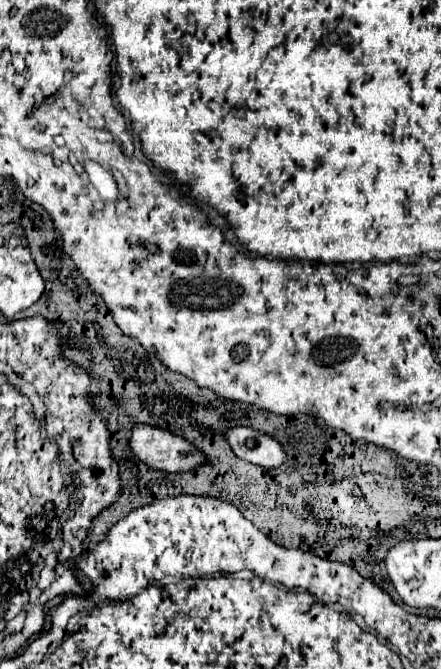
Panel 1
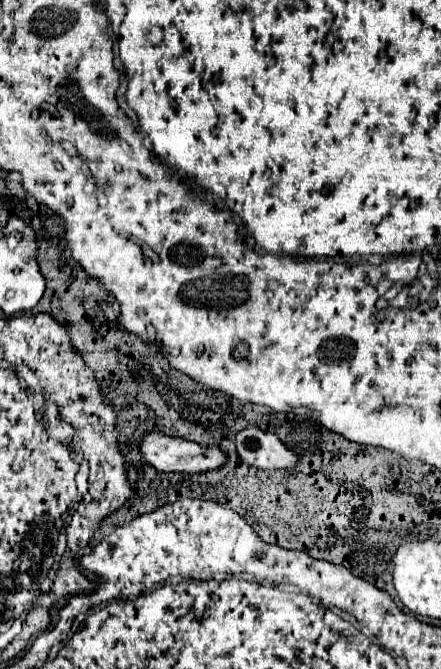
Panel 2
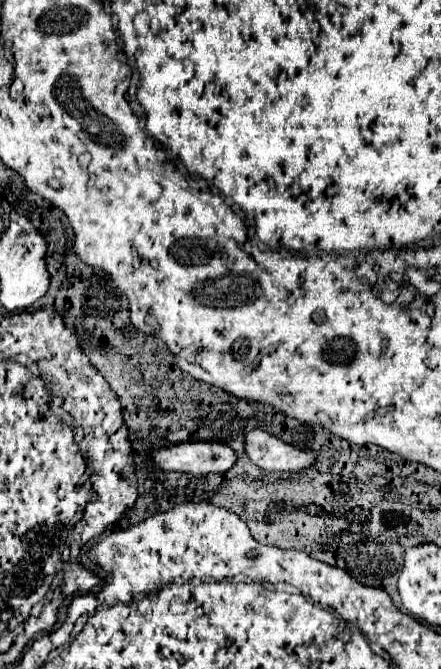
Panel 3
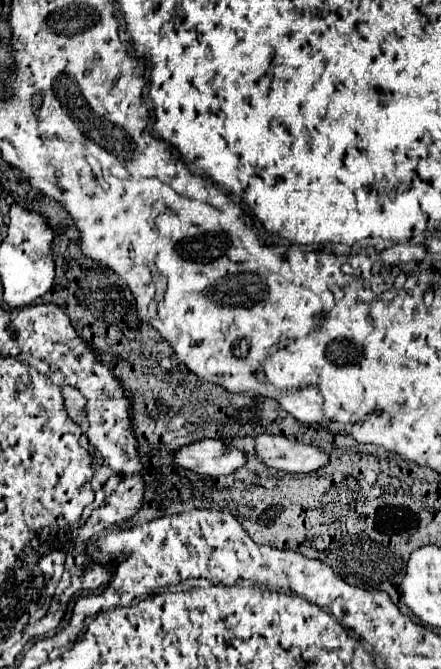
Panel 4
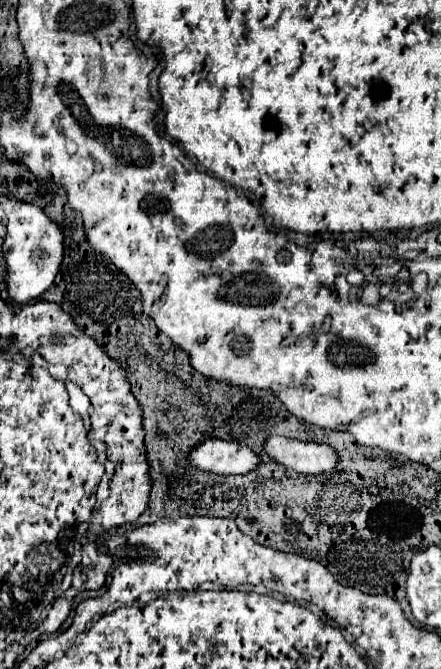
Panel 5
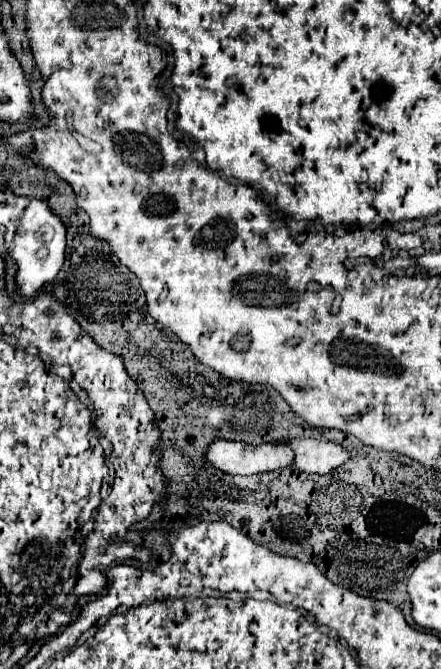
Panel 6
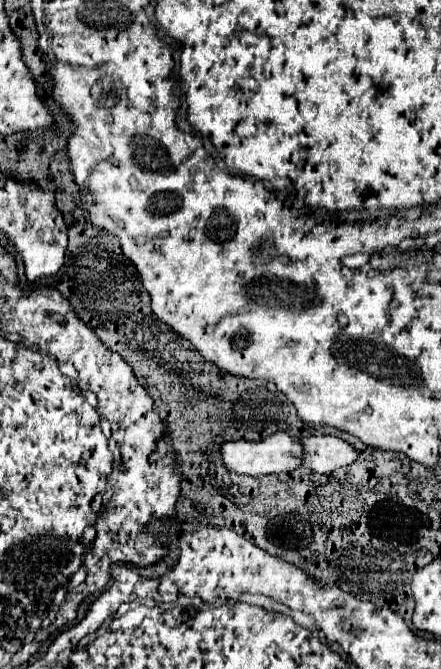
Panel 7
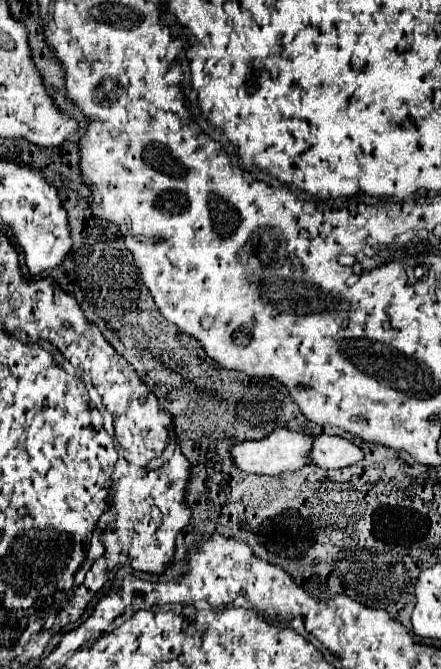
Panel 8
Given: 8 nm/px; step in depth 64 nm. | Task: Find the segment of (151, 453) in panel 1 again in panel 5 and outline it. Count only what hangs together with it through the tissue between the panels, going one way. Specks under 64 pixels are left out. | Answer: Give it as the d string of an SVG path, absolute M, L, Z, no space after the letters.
M208 438L190 452L190 462L206 472L228 476L228 474L248 474L256 470L262 462L270 460L268 456L262 458L262 454L256 454L246 444Z

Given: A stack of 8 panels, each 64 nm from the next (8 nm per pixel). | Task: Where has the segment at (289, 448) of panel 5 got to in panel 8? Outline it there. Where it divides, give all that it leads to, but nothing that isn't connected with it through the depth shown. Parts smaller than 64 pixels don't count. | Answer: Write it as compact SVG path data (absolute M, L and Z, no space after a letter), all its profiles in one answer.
M322 434L314 438L314 448L310 452L310 458L312 464L324 470L334 470L360 462L364 458L364 450L346 438Z

